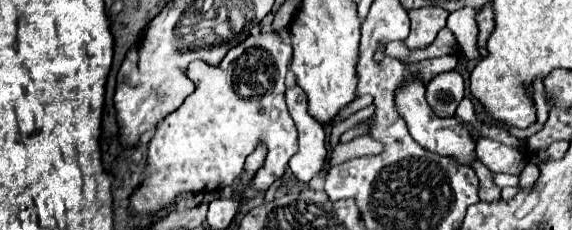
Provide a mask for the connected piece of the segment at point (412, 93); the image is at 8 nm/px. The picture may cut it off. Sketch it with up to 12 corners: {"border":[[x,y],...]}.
{"border":[[407,74],[395,106],[423,148],[475,160],[467,126],[439,118],[425,100],[425,84]]}

